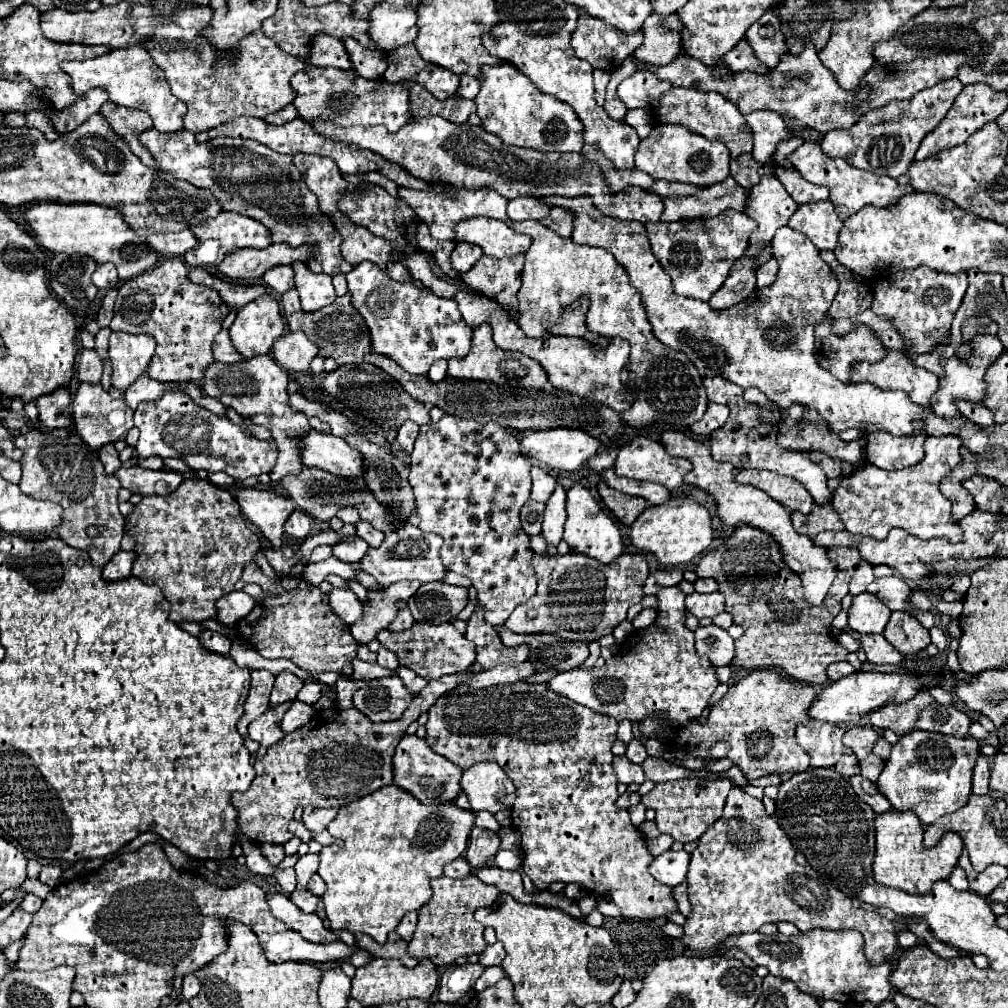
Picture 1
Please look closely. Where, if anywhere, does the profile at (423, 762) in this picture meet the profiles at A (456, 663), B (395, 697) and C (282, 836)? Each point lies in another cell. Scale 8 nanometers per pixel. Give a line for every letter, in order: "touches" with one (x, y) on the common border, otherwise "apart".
A: apart
B: apart
C: touches (392, 758)

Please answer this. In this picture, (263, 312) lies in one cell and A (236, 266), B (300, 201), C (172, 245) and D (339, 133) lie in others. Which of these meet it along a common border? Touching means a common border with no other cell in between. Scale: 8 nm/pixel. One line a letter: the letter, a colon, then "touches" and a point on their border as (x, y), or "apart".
A: apart
B: apart
C: apart
D: apart

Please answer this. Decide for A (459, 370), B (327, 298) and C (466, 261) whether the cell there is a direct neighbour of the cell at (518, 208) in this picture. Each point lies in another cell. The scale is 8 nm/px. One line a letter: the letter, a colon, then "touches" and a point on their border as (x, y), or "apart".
A: apart
B: apart
C: apart

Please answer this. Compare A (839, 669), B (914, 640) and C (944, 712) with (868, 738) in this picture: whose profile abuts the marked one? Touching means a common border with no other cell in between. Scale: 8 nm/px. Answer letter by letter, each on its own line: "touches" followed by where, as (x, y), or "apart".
A: apart
B: apart
C: apart

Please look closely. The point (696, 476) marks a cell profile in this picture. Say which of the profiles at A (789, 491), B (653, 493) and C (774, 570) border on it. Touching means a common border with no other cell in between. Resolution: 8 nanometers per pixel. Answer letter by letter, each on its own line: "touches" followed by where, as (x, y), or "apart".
A: touches (770, 497)
B: apart
C: touches (792, 570)

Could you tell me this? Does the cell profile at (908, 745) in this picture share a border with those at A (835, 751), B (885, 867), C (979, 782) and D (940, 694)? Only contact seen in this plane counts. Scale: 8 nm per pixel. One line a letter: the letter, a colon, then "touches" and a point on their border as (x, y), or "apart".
A: apart
B: touches (912, 812)
C: touches (973, 772)
D: apart

